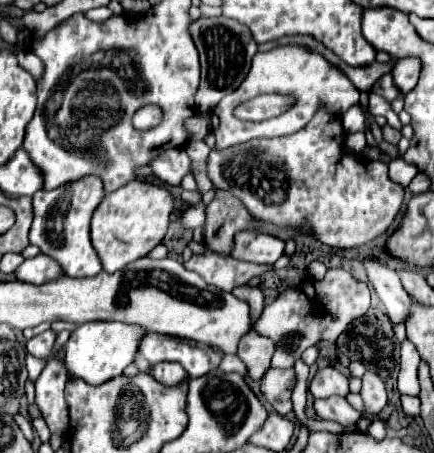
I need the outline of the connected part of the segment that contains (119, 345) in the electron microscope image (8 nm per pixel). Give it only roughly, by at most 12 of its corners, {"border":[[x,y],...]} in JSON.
{"border":[[87,322],[65,344],[69,376],[103,384],[133,362],[141,326]]}

